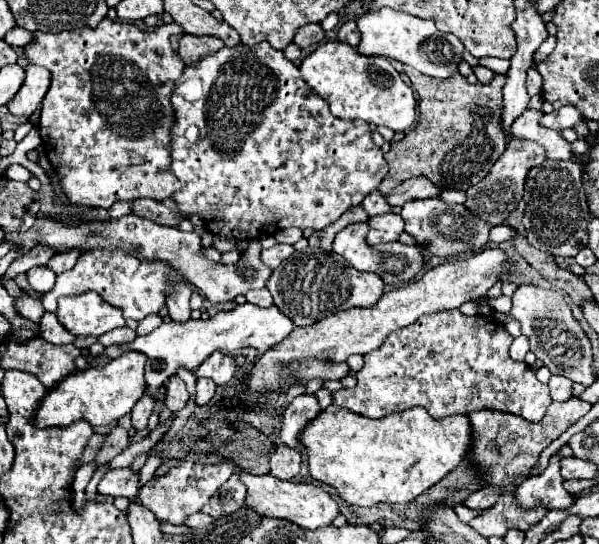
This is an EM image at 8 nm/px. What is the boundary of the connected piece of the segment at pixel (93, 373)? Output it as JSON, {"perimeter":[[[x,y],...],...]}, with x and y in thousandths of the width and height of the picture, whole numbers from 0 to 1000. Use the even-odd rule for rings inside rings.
{"perimeter":[[[210,647],[200,658],[184,662],[170,676],[147,676],[140,684],[127,684],[120,695],[107,695],[93,713],[73,728],[67,739],[67,757],[60,761],[60,783],[114,783],[134,768],[144,768],[154,783],[177,783],[204,765],[217,761],[220,746],[237,732],[244,721],[240,699],[240,673],[244,654],[237,647]]]}

